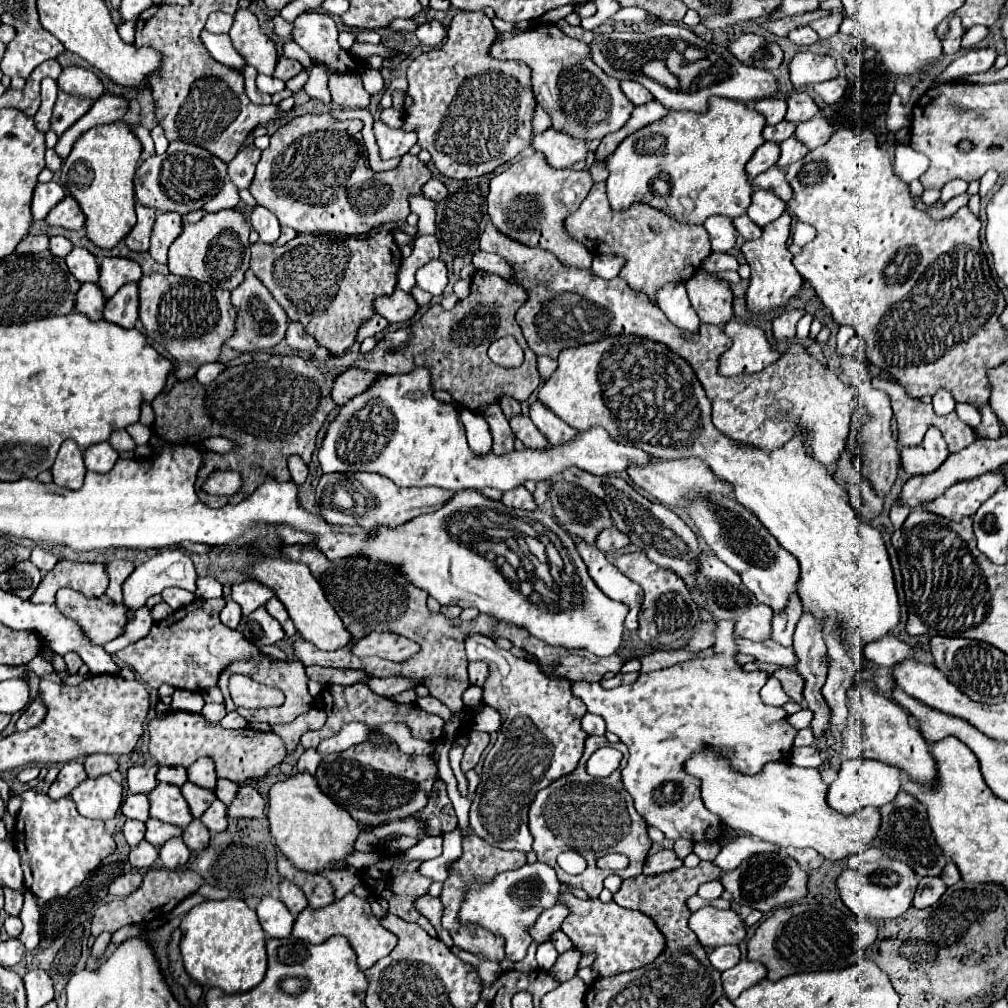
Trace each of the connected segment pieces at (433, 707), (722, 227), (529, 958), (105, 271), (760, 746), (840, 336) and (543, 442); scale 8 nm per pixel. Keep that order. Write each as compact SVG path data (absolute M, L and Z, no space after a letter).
M431 695L418 697L416 703L426 712L439 715L445 722L451 720L453 716L453 713L447 708L447 706Z
M709 216L703 226L709 232L713 252L725 252L725 250L733 248L735 228L727 216Z
M531 944L531 946L529 946L529 952L527 952L525 958L523 958L521 962L517 962L515 968L519 968L521 972L533 972L533 970L537 970L537 960L535 957L537 947L537 944Z
M109 256L101 262L101 278L99 286L107 298L111 298L123 284L141 280L141 266L131 258Z
M723 620L717 624L717 642L713 650L713 658L695 658L665 670L639 674L633 684L619 686L613 690L603 690L597 682L573 684L573 694L585 702L589 712L599 714L605 720L607 730L617 734L619 740L629 748L629 762L623 768L621 776L623 786L631 794L637 812L645 818L649 826L657 826L665 834L665 838L673 840L685 838L691 842L705 842L717 840L727 834L721 830L721 820L703 806L699 794L699 780L683 772L683 762L695 750L707 744L719 746L721 752L731 758L733 770L739 770L743 774L755 774L769 760L787 760L787 754L793 746L793 738L797 734L797 730L787 722L787 714L783 708L767 706L759 698L759 690L765 686L769 676L765 672L743 672L741 666L733 660L733 622Z
M841 326L841 328L839 328L839 332L837 332L837 352L839 352L839 354L845 350L845 346L847 346L847 342L851 340L853 334L855 334L855 330L849 328L849 326Z
M517 416L509 420L511 430L515 432L515 436L527 446L527 448L537 448L537 450L545 450L545 446L549 444L547 438L537 430L537 426L527 418L527 416Z

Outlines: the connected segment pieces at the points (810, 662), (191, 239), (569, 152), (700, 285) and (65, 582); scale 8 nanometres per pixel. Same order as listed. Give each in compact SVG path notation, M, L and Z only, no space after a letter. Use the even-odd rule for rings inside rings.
M805 612L799 618L799 622L797 622L795 636L793 636L793 650L797 654L797 666L795 666L795 670L805 680L805 702L807 702L807 708L815 712L815 718L811 722L811 730L813 730L815 738L817 738L817 736L821 736L829 728L829 706L825 704L825 700L821 696L821 688L823 688L825 678L827 678L827 666L825 666L827 648L825 648L825 642L823 642L823 626L809 612Z
M219 210L215 214L205 214L199 222L183 226L183 232L171 244L167 262L169 272L233 290L243 282L243 274L249 268L249 232L251 224L239 210Z
M553 128L533 136L533 148L543 152L553 168L571 168L575 162L587 160L589 152L583 140L555 132Z
M697 270L695 278L685 284L687 296L705 324L723 324L729 322L733 310L731 300L733 294L729 290L729 282L717 278L707 270Z
M57 562L57 566L41 580L39 588L31 596L31 602L47 602L55 604L55 594L59 588L71 588L85 598L101 598L107 590L107 574L103 564L87 564L87 562Z

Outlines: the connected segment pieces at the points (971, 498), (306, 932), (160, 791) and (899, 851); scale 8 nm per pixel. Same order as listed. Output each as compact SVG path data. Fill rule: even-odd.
M987 472L973 480L963 480L951 486L943 496L929 502L925 510L931 510L947 520L961 520L965 516L973 516L979 506L991 498L1005 484L1003 474Z
M347 894L345 898L341 900L335 900L333 904L325 906L325 908L319 908L319 910L313 910L313 908L305 908L303 912L299 912L299 916L295 918L295 924L293 924L293 932L291 936L297 938L297 940L305 940L305 942L311 942L311 944L321 944L325 942L327 938L335 936L335 934L341 934L349 940L351 948L355 950L357 954L357 964L359 964L359 970L367 970L369 966L373 966L377 960L385 958L397 944L397 938L393 938L393 934L389 930L385 930L377 918L373 916L371 912L371 906L369 902L365 902L363 898L357 898L355 894Z
M157 784L157 788L149 794L151 802L151 818L157 818L175 826L189 826L193 816L189 814L189 806L181 794L181 790L173 784Z
M901 790L895 796L895 800L879 808L879 812L881 812L881 830L877 832L873 848L879 848L885 858L895 858L909 864L909 868L919 876L939 876L947 860L943 856L943 850L933 840L925 808L911 794Z

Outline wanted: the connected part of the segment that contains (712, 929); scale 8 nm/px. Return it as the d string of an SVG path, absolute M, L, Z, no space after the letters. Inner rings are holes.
M701 908L689 918L689 928L697 934L705 948L717 948L721 944L739 944L745 938L745 924L735 910Z

